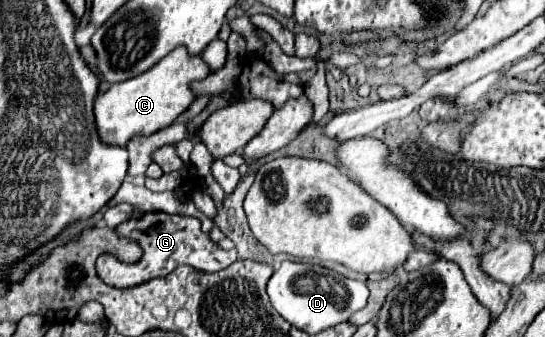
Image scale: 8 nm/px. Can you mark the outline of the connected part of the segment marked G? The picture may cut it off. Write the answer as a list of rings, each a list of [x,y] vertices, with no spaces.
[[[147,211],[139,217],[131,217],[115,227],[119,237],[131,239],[141,245],[143,257],[137,263],[123,263],[113,253],[103,253],[97,259],[99,277],[113,287],[135,287],[153,277],[165,277],[175,271],[179,265],[191,265],[205,273],[215,273],[229,267],[235,259],[235,251],[223,251],[207,235],[201,233],[201,221],[189,215],[169,215],[165,211]]]

